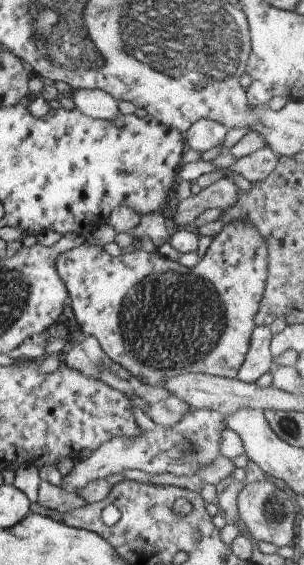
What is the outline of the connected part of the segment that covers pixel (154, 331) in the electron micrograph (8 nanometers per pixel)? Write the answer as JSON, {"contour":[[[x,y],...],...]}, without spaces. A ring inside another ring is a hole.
{"contour":[[[238,221],[227,224],[217,235],[213,236],[212,242],[208,245],[206,253],[202,255],[200,261],[188,269],[179,265],[174,259],[167,256],[161,256],[158,252],[147,253],[141,249],[130,251],[130,253],[122,253],[118,257],[110,257],[99,246],[88,245],[85,241],[76,248],[67,250],[55,260],[55,269],[57,275],[64,283],[68,297],[70,297],[70,308],[74,312],[76,322],[80,325],[80,329],[86,336],[94,336],[100,344],[102,351],[116,364],[120,364],[122,368],[130,372],[132,377],[137,378],[144,384],[156,385],[169,376],[188,373],[210,374],[222,378],[235,378],[251,339],[252,331],[257,324],[258,305],[263,295],[263,288],[267,277],[267,252],[265,242],[261,241],[259,234],[249,225],[238,223]]]}

